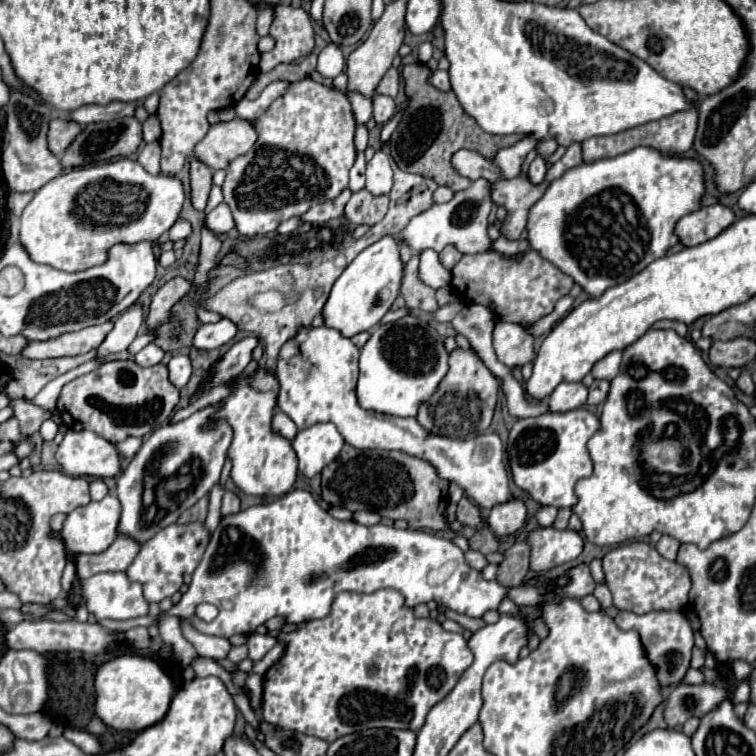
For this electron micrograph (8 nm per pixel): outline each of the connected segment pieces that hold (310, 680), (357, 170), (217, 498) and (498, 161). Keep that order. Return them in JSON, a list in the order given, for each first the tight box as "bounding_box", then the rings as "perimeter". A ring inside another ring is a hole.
[{"bounding_box":[263,588,473,742],"perimeter":[[[389,588],[373,594],[339,594],[327,618],[313,620],[285,634],[285,640],[285,654],[265,674],[263,720],[325,742],[335,742],[345,734],[367,728],[421,730],[427,712],[449,694],[457,678],[461,678],[473,662],[473,652],[461,634],[445,632],[437,620],[415,618],[413,610],[405,610],[401,594]]]},{"bounding_box":[349,152,365,192],"perimeter":[[[363,152],[357,154],[355,166],[351,168],[351,178],[349,178],[349,190],[351,192],[359,192],[365,188],[365,158]]]},{"bounding_box":[205,484,223,534],"perimeter":[[[221,484],[213,486],[213,490],[209,494],[209,514],[205,520],[205,528],[209,534],[213,534],[221,522],[221,496],[223,496],[223,486]]]},{"bounding_box":[493,136,537,180],"perimeter":[[[525,136],[525,138],[521,138],[519,142],[515,142],[515,144],[507,146],[507,148],[497,150],[495,156],[493,156],[493,164],[499,168],[501,178],[511,180],[511,178],[521,176],[521,166],[523,166],[523,162],[525,162],[525,156],[527,156],[527,152],[531,152],[535,146],[537,146],[537,140]]]}]

